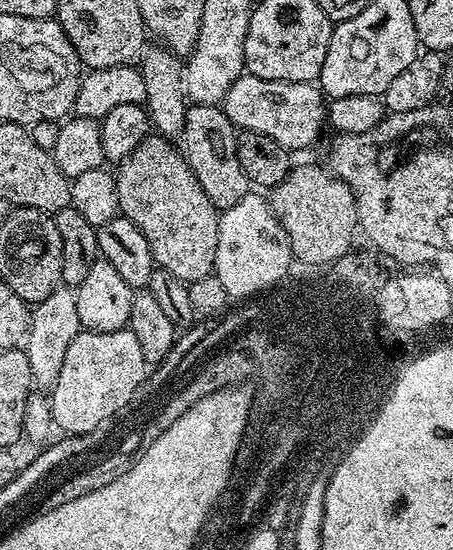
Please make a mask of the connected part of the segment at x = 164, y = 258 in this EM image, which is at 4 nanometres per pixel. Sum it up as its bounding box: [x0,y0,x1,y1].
[115,134,220,285]

